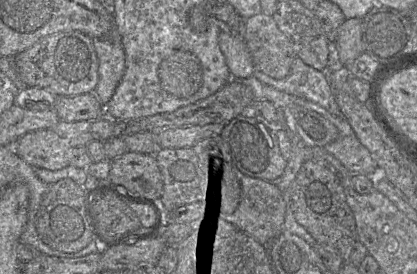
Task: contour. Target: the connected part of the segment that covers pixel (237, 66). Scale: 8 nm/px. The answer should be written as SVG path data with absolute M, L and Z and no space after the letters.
M221 31L218 45L225 57L232 78L241 80L253 76L254 64L244 40Z

